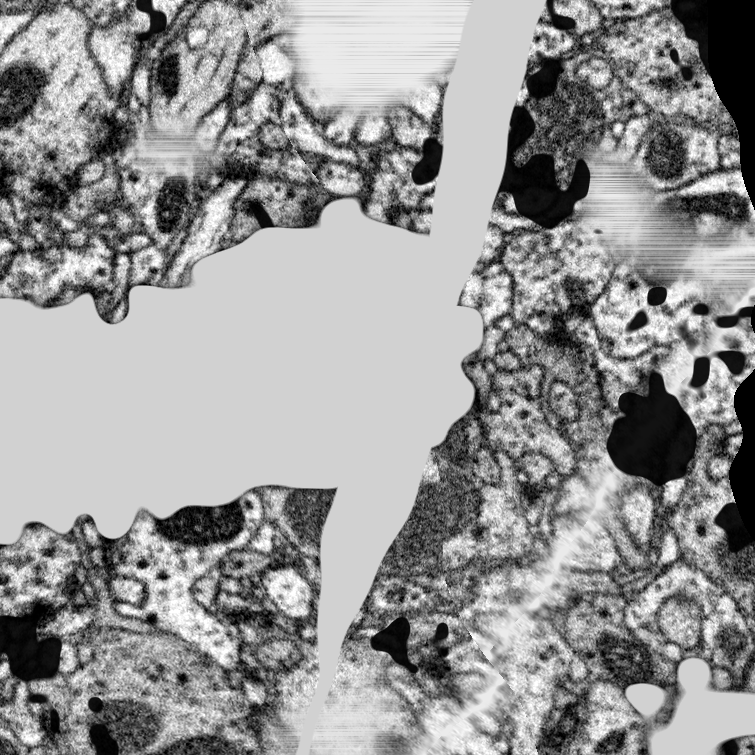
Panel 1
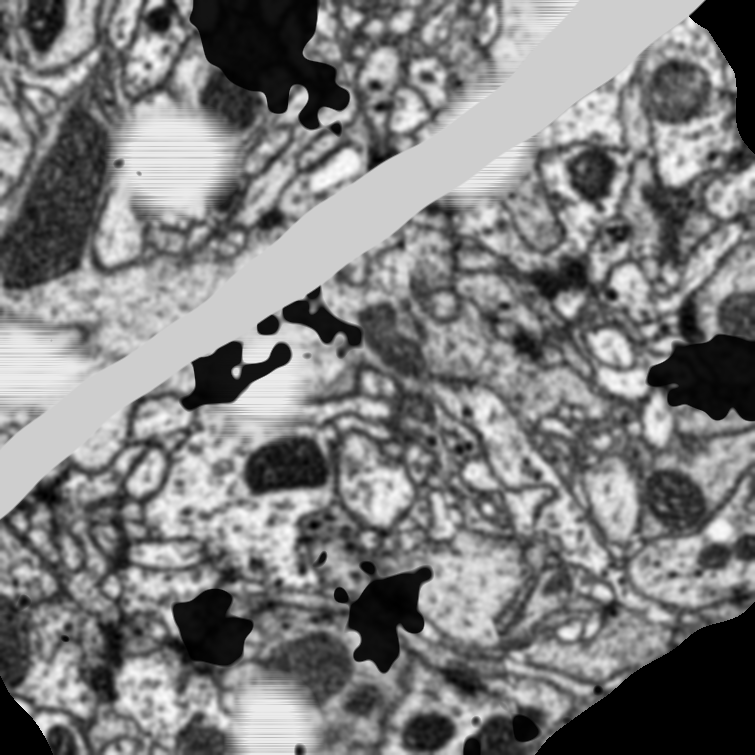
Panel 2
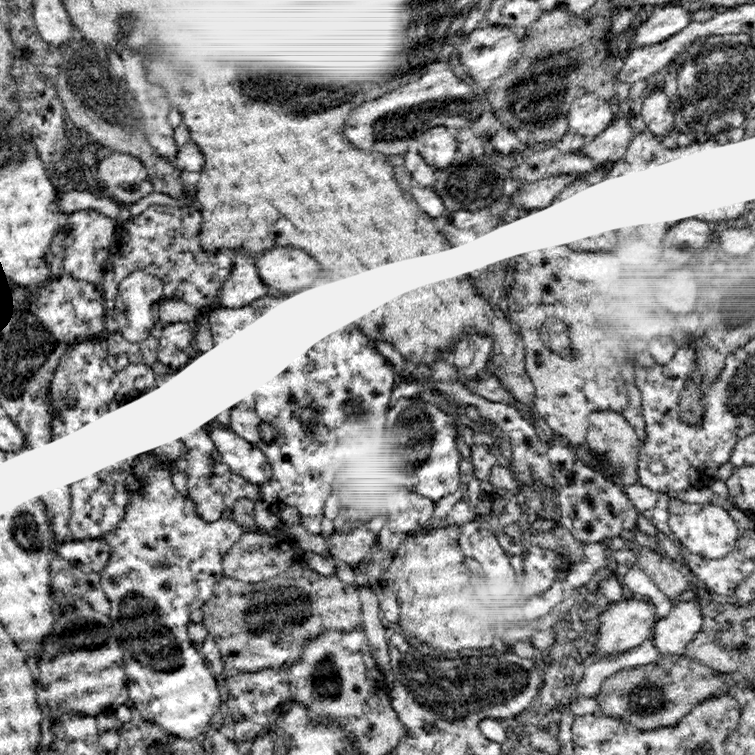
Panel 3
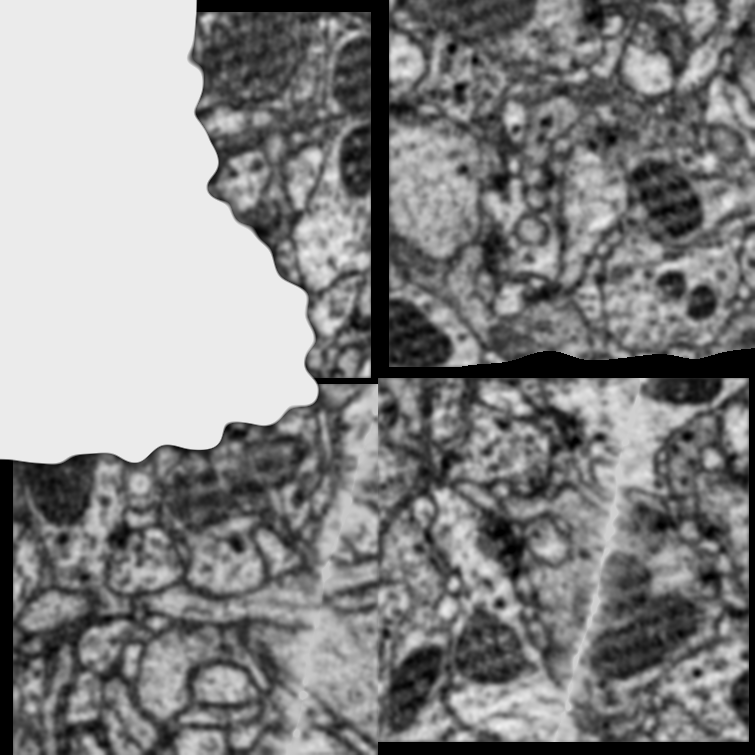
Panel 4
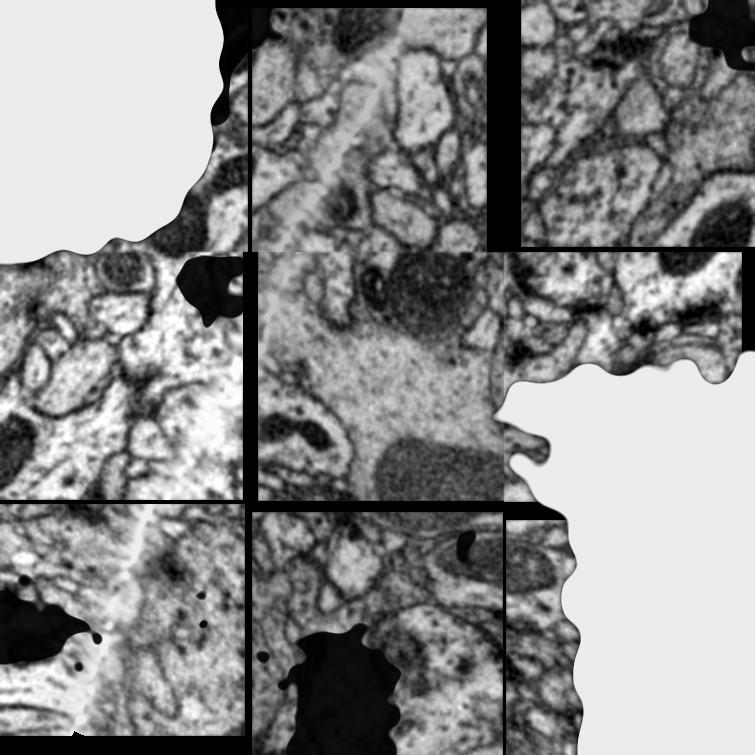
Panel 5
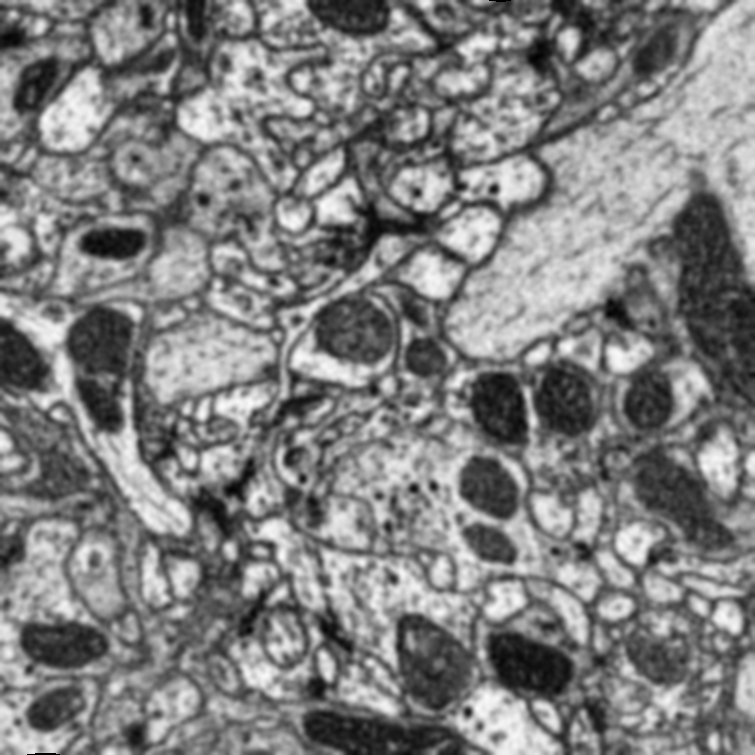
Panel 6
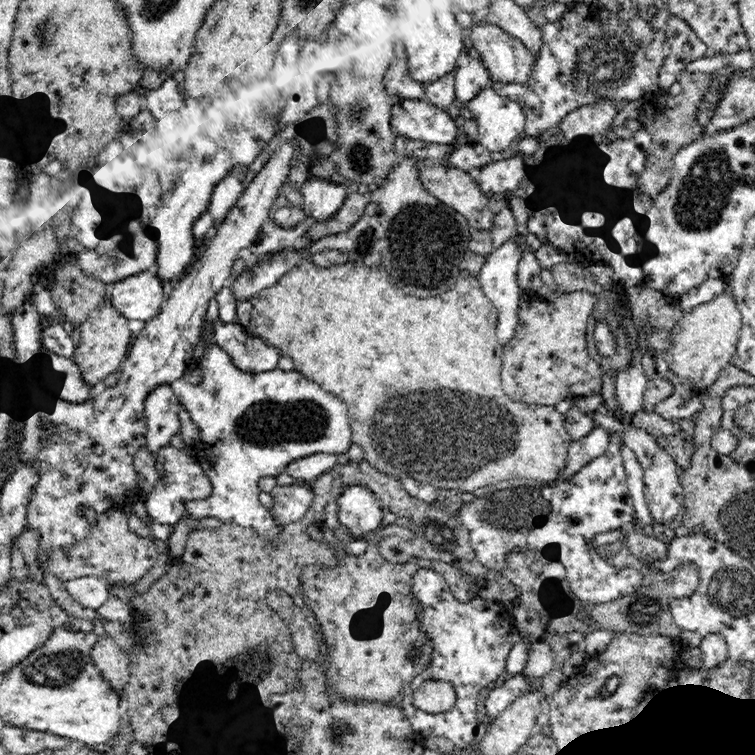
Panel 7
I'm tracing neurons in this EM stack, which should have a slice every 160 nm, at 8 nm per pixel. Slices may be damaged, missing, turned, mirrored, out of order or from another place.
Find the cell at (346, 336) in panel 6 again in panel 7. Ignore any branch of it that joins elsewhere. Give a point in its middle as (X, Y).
(361, 511)

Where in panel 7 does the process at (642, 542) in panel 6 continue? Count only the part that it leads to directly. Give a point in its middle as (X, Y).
(415, 119)

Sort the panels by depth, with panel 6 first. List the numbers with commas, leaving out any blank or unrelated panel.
6, 3, 2, 4, 1, 7, 5

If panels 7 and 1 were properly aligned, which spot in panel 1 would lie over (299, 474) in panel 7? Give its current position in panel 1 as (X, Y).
(227, 570)

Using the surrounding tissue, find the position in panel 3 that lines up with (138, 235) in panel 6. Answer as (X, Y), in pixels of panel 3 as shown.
(317, 631)

